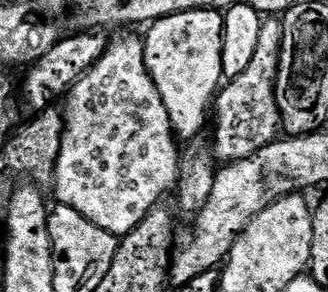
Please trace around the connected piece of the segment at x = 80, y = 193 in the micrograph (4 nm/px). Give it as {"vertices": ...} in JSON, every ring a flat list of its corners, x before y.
{"vertices":[[139,36,120,37,113,40,104,57,78,83,74,83,62,101,64,114,64,138,58,155,54,190,56,201,66,207,74,207,90,223,113,233,117,239,128,236,151,209,157,208,168,192,175,190,180,179,178,138,172,132,170,115,166,115,166,103,154,87,154,79,144,58,144,43]]}

